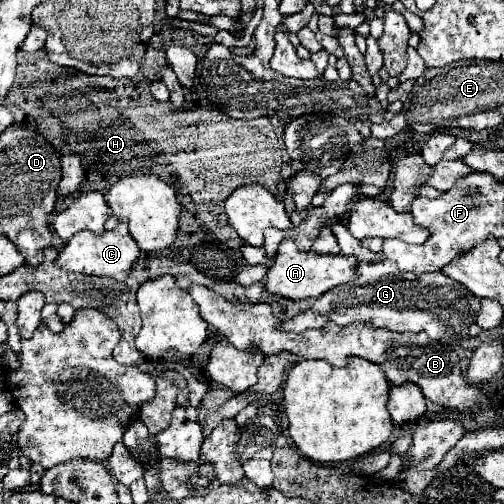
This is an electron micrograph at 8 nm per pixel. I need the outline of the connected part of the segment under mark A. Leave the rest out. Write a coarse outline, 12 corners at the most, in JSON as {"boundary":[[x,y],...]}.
{"boundary":[[284,238],[264,278],[282,298],[322,296],[356,276],[354,256]]}

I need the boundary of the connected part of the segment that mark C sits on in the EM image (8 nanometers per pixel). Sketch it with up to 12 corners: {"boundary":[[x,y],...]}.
{"boundary":[[126,220],[74,234],[58,252],[68,272],[126,280],[140,248]]}

